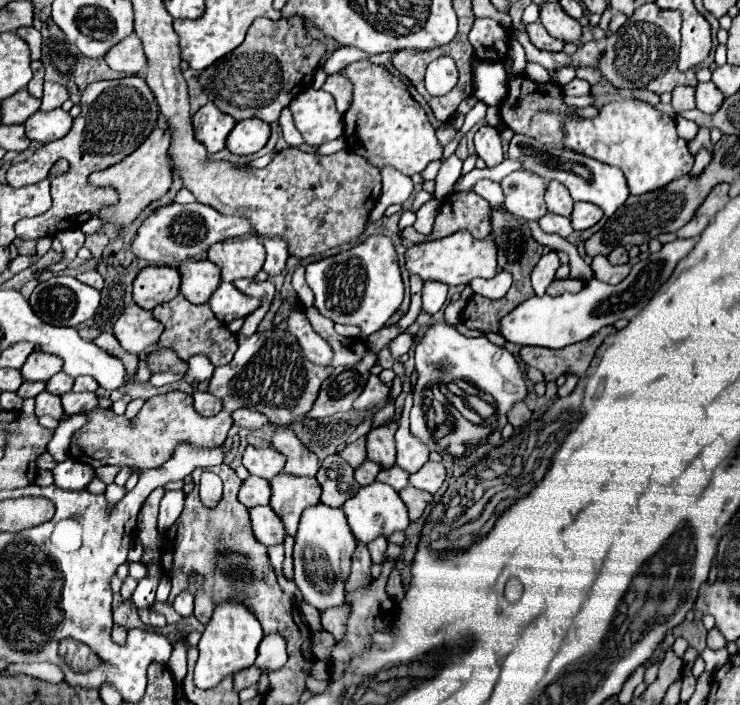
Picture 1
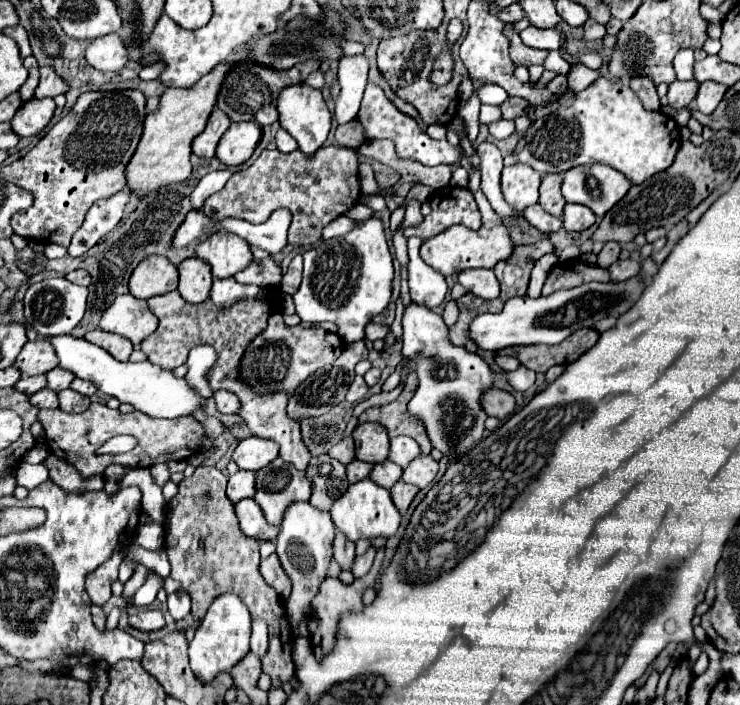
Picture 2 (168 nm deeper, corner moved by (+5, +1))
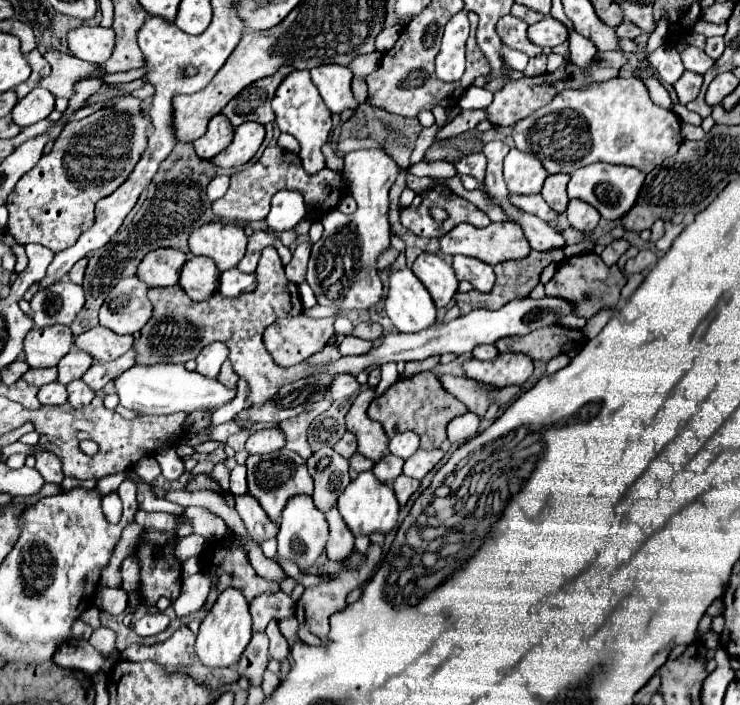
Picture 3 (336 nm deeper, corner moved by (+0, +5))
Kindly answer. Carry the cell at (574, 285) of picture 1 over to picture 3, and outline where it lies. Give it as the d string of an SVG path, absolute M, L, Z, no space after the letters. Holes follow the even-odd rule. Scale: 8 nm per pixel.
M585 252L579 256L565 258L559 264L555 276L545 284L545 294L547 296L565 296L567 300L579 302L579 312L575 312L575 314L583 316L583 318L591 318L603 306L615 308L617 300L619 300L619 292L625 284L627 284L627 276L623 276L623 272L619 270L617 264L607 266L607 264L603 264L603 260L597 254Z

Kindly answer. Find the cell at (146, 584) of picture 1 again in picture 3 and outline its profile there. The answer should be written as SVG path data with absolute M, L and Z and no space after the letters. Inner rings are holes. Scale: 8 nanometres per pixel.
M101 626L101 628L93 630L93 634L91 634L91 638L89 638L89 644L91 644L95 650L103 652L105 658L109 658L109 656L113 656L115 652L119 652L119 650L117 650L115 632L111 632L111 628L107 628L107 626Z

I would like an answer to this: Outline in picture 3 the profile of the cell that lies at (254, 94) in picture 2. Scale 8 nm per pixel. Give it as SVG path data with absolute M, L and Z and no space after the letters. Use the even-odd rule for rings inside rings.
M279 68L273 76L261 78L247 88L243 88L225 108L223 114L231 120L233 126L239 126L247 120L259 122L259 124L269 124L275 120L275 114L271 110L271 100L279 88L279 84L289 76L295 68Z

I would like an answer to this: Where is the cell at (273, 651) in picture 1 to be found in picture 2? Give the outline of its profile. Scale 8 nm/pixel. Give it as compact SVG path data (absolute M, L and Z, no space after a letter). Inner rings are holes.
M252 620L252 638L250 638L250 650L256 656L264 656L268 650L268 630L264 620Z

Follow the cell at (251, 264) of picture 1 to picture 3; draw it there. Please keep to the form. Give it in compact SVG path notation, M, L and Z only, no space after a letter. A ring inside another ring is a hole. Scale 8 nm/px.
M211 222L195 230L189 240L189 250L193 252L211 252L203 254L213 258L219 272L235 268L247 250L247 236L241 226L231 222Z

